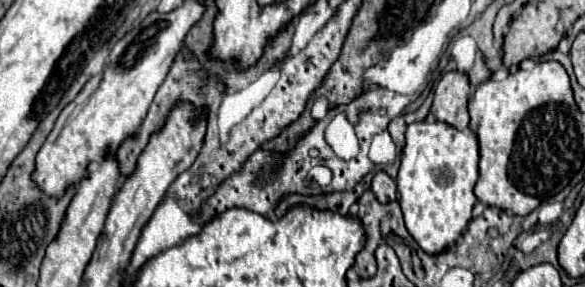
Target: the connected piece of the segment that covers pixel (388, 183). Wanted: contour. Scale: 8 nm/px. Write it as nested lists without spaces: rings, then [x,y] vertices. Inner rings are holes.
[[[379,170],[379,172],[373,176],[371,190],[375,192],[377,200],[381,200],[383,204],[389,202],[389,200],[397,200],[397,184],[395,184],[395,180],[393,180],[387,172],[383,172],[383,170]]]

